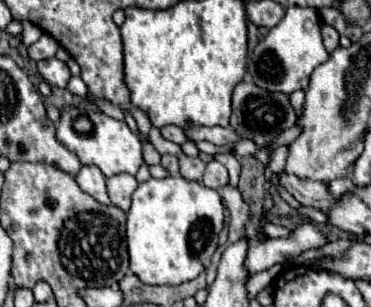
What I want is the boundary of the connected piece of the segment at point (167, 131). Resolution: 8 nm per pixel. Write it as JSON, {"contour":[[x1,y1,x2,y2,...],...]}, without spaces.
{"contour":[[164,125,164,127,160,129,160,133,162,133,164,139,168,139,168,141,172,141,172,143,178,143,178,145,182,145,184,141,188,141,188,139,184,137,182,129,176,127,176,125]]}

